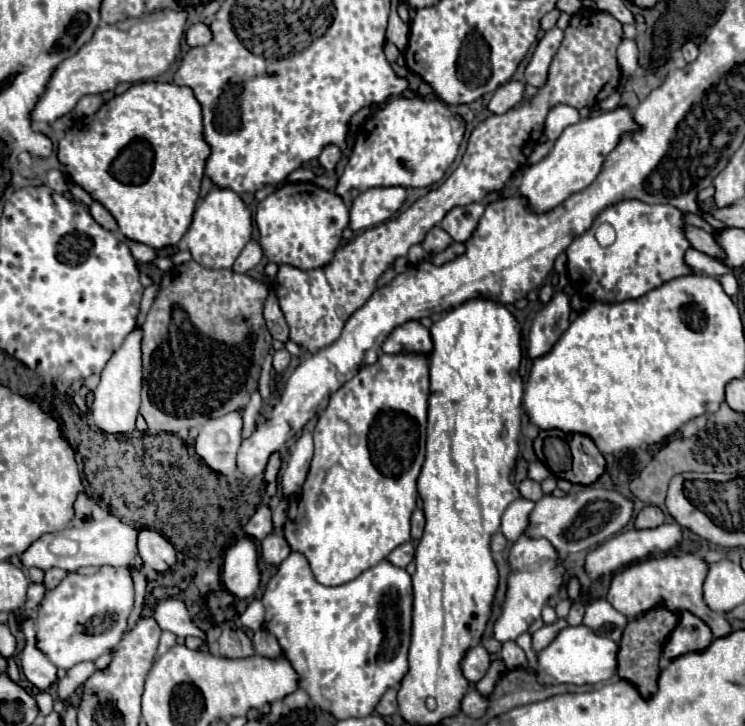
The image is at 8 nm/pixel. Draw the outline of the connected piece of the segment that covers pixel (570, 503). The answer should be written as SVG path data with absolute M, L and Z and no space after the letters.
M584 487L582 491L570 493L566 497L542 497L532 511L530 527L526 529L526 533L530 537L546 537L558 549L560 555L570 555L584 549L592 549L610 539L612 535L620 533L632 519L632 515L634 503L622 493L604 487Z

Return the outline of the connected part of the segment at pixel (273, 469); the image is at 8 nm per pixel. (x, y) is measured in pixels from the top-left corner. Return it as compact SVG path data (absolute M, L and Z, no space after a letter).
M274 453L274 455L270 457L270 461L268 461L268 467L266 467L266 473L264 473L264 479L266 479L266 483L268 483L268 487L266 487L268 497L272 497L272 495L276 493L276 475L278 475L280 463L282 463L280 453Z

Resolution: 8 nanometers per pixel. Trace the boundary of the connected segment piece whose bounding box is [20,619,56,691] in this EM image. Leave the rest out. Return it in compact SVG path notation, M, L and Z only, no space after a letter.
M24 619L22 631L24 631L26 641L28 641L24 651L22 651L22 663L20 663L22 671L34 687L38 687L40 691L48 691L56 683L56 667L54 667L54 663L50 663L50 659L44 653L40 653L34 647L36 629L34 629L32 619Z

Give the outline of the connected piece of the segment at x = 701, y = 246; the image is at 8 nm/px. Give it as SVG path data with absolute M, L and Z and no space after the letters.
M686 225L686 237L688 241L692 243L694 249L710 255L710 257L716 257L718 261L724 261L726 255L722 251L722 247L716 243L716 239L712 235L708 235L706 231L698 229L698 227L692 227L692 225Z

